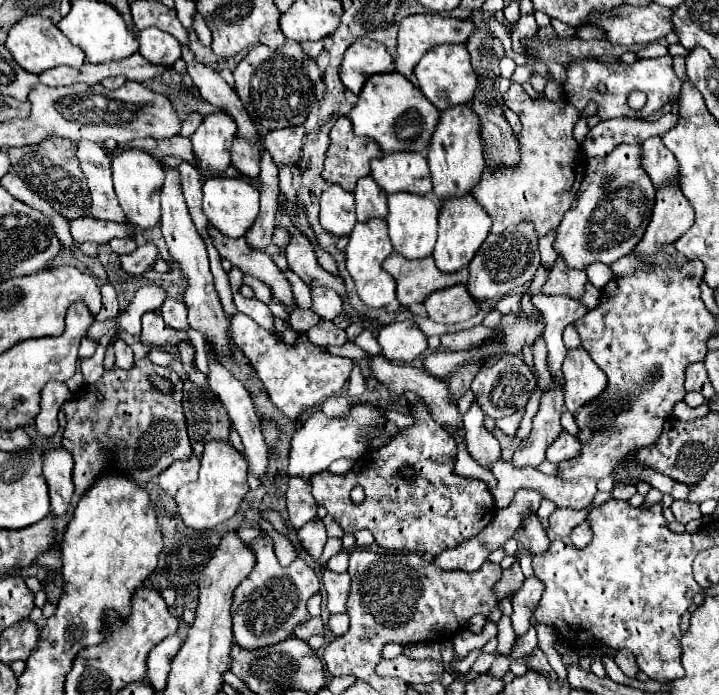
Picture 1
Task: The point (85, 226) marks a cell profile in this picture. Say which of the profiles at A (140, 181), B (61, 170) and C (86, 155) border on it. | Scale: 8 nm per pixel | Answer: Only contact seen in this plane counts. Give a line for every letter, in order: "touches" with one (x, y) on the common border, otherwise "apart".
A: touches (133, 226)
B: touches (80, 216)
C: touches (107, 220)

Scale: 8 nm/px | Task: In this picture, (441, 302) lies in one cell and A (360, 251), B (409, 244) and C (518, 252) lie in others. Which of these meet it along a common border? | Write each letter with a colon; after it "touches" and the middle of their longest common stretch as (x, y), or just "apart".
A: apart
B: apart
C: touches (471, 294)

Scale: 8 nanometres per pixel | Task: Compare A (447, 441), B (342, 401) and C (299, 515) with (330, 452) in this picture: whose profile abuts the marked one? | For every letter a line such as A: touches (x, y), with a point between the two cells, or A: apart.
A: touches (317, 473)
B: touches (335, 416)
C: touches (299, 477)

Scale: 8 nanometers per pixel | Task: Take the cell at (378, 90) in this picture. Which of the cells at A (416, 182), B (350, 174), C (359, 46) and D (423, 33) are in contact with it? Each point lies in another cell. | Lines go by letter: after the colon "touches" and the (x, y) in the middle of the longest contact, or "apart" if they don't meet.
A: touches (404, 151)
B: touches (363, 136)
C: touches (373, 75)
D: touches (401, 74)

